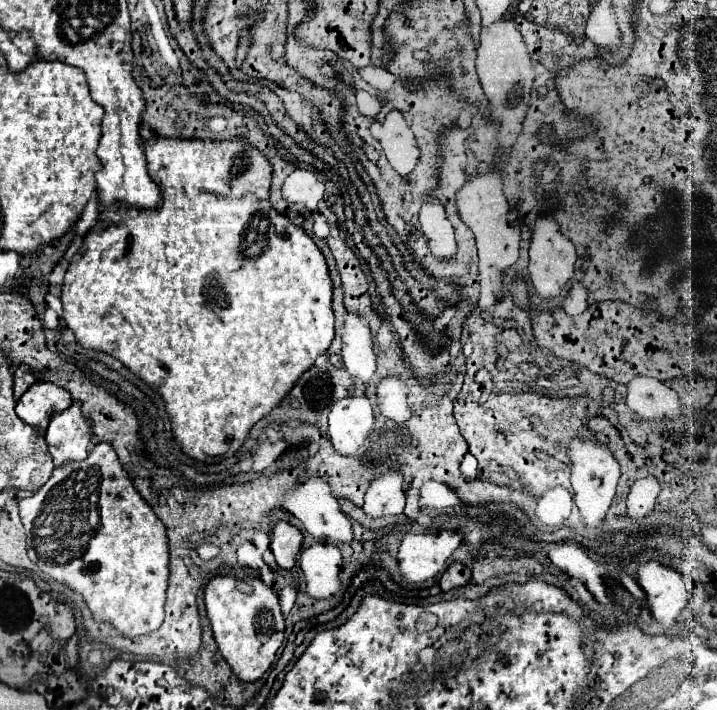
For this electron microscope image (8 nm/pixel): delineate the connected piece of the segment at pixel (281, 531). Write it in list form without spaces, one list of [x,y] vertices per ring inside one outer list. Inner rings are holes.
[[[276,521],[270,537],[270,549],[282,569],[292,569],[302,549],[302,533],[286,521]]]

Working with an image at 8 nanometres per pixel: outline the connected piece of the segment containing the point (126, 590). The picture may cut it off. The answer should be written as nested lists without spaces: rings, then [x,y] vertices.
[[[110,443],[94,445],[84,461],[64,463],[64,467],[54,469],[46,485],[20,501],[20,517],[26,529],[28,557],[42,573],[80,593],[96,621],[112,623],[126,637],[138,637],[162,625],[170,575],[166,527],[136,491]]]

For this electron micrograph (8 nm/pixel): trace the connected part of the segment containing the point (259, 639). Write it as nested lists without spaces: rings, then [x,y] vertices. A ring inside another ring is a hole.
[[[218,575],[208,581],[204,589],[204,603],[218,649],[230,663],[232,671],[242,681],[260,679],[276,661],[276,651],[284,639],[284,619],[274,589],[270,589],[262,579]]]

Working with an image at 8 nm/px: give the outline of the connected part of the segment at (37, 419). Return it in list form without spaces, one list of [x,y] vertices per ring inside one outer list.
[[[38,381],[20,397],[16,413],[24,423],[38,429],[46,429],[52,415],[68,409],[70,405],[72,397],[68,395],[68,391],[64,391],[64,387]]]

